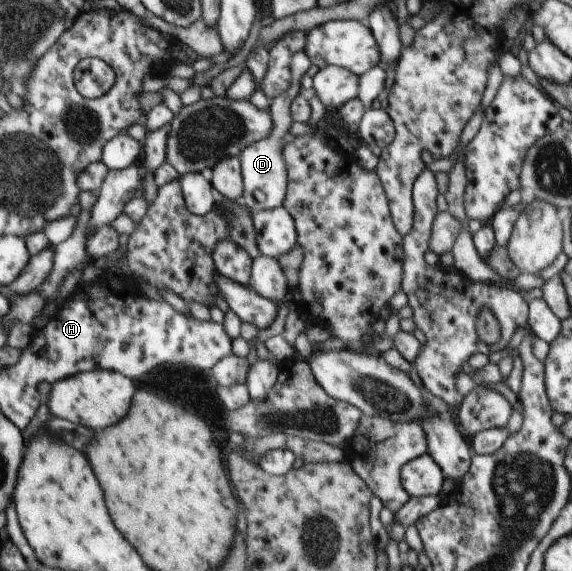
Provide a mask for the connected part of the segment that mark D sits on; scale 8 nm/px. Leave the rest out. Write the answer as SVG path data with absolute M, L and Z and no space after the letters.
M297 51L297 53L293 54L290 65L292 69L292 84L285 93L274 97L270 105L270 116L272 117L271 133L265 139L245 146L245 149L242 149L238 155L244 183L244 192L239 202L241 205L246 206L251 214L263 210L275 209L285 201L288 188L288 171L282 151L284 150L284 145L290 141L286 138L294 122L290 107L293 98L299 94L301 87L300 79L307 72L307 69L311 67L311 64L311 60L306 56L304 51Z

